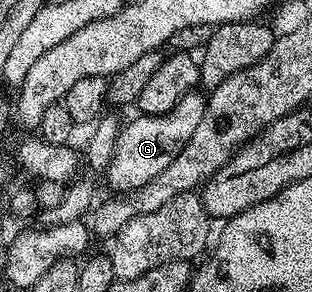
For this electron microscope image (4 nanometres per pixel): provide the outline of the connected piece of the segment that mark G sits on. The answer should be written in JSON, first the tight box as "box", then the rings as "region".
{"box":[106,91,206,194],"region":[[[199,91],[186,94],[174,110],[158,116],[137,115],[137,120],[132,120],[123,125],[114,146],[114,154],[110,158],[106,169],[108,184],[113,188],[113,193],[127,194],[138,191],[146,182],[158,177],[166,166],[173,162],[175,156],[182,150],[184,144],[193,137],[197,125],[201,124],[202,114],[206,105],[205,97]]]}

